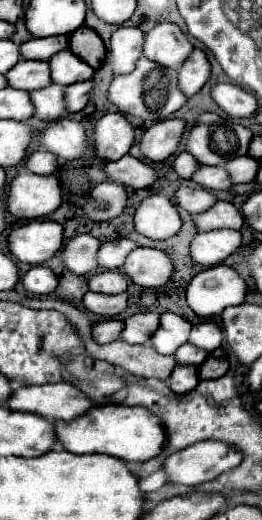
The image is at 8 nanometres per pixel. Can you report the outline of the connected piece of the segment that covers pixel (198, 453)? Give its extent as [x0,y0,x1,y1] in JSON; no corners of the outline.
[162,441,242,487]

